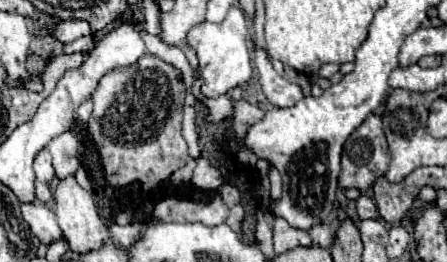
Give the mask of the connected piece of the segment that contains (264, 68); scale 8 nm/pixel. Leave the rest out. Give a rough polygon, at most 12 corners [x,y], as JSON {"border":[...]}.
{"border":[[256,49],[254,63],[266,99],[282,109],[302,99],[298,85],[282,79],[266,51]]}

